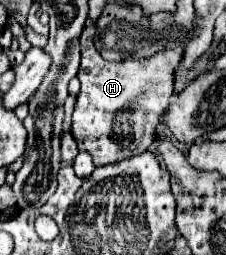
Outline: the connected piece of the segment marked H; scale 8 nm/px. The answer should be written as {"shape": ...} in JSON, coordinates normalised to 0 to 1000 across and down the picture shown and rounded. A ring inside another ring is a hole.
{"shape":[[[394,75],[358,137],[358,255],[341,286],[358,357],[323,435],[314,529],[332,537],[350,592],[385,592],[438,655],[615,608],[686,553],[721,427],[739,427],[765,373],[774,278],[810,231],[810,184],[721,192],[659,231],[491,247],[420,192],[420,129],[420,90]]]}

